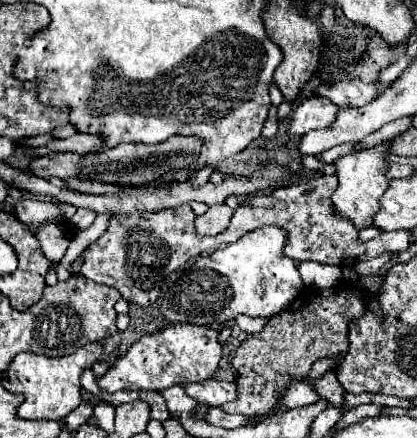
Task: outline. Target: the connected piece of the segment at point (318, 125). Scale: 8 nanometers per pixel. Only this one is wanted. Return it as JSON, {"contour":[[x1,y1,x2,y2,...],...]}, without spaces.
{"contour":[[309,97,301,101,301,105,295,107,293,117,291,117,291,127,289,135,305,135,313,129,327,129,331,121,335,121,339,107,331,103,327,97]]}

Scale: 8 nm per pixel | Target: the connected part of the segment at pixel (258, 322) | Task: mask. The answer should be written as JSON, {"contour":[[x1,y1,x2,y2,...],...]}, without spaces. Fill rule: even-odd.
{"contour":[[239,315,237,319,237,325,243,329,243,331,247,331,247,333,257,333,257,331,261,331,265,325,267,325,267,317,245,317,245,315]]}

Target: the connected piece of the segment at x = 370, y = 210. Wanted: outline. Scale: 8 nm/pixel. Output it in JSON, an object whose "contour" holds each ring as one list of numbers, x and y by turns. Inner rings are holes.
{"contour":[[383,147,369,149,365,153,353,153,345,155,335,161,337,167,337,177,339,177,339,187,333,193,331,201,335,207,335,213,349,219,357,229,367,229,373,225,373,215,377,213,377,203,383,191,389,187,389,179,385,177,385,157,389,153]]}

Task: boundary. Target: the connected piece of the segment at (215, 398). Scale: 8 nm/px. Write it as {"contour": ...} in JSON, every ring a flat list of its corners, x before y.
{"contour":[[207,379,203,383,185,383,183,389,199,405,211,405,211,407,221,407,223,403,233,401,237,397,235,383,217,379]]}

